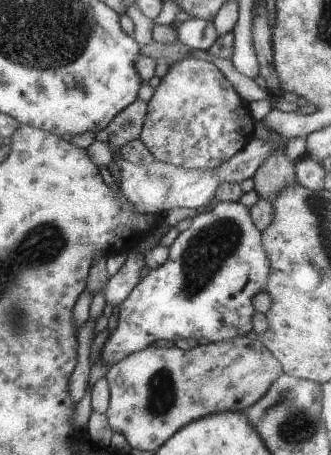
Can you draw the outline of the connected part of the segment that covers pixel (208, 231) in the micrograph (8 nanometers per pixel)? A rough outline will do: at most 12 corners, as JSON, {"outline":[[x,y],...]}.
{"outline":[[216,202],[120,304],[101,359],[246,336],[270,261]]}

